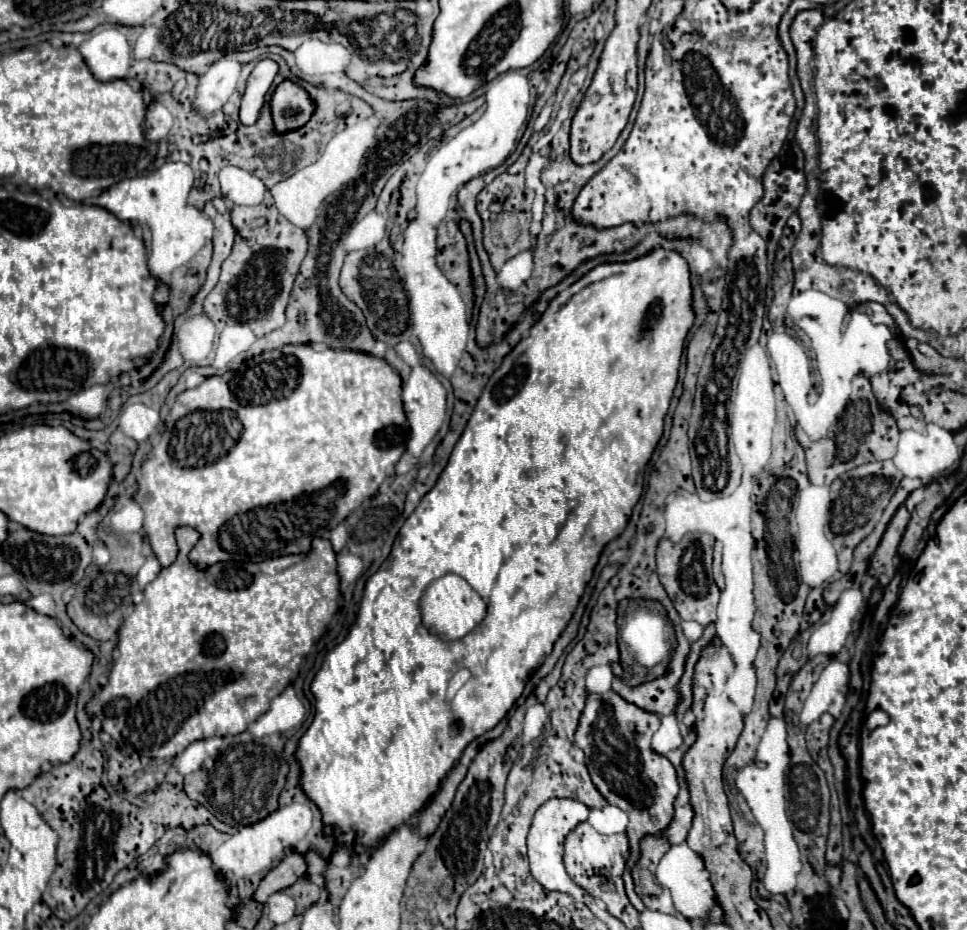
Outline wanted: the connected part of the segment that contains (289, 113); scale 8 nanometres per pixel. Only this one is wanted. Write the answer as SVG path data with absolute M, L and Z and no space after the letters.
M282 81L272 95L272 117L278 133L302 127L314 111L306 91L294 81Z

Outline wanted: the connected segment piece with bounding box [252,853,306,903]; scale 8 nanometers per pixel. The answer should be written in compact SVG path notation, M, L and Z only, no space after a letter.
M288 853L274 869L268 871L268 875L260 881L258 889L254 891L254 901L264 903L272 893L278 893L290 885L294 885L298 879L306 875L306 861L298 853Z

